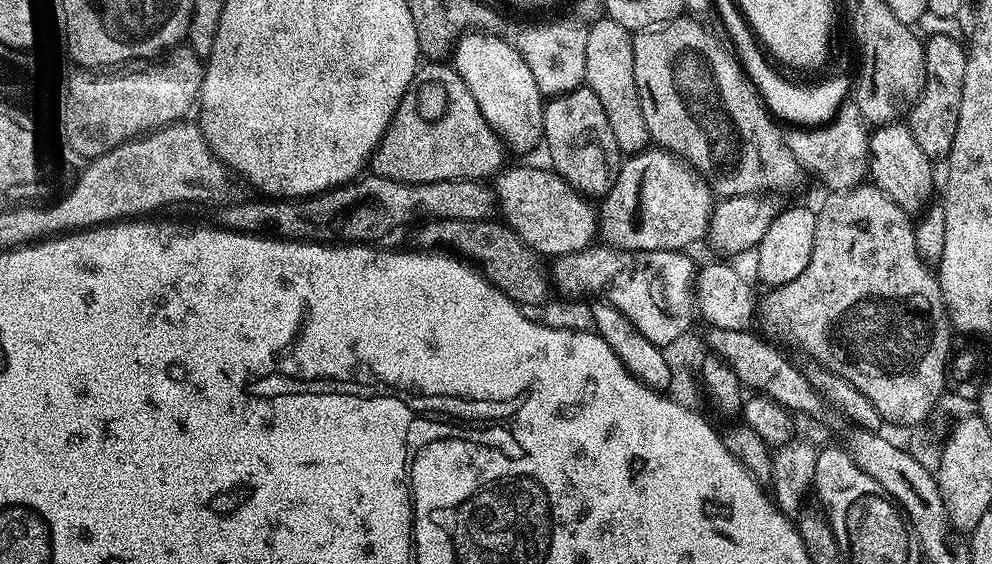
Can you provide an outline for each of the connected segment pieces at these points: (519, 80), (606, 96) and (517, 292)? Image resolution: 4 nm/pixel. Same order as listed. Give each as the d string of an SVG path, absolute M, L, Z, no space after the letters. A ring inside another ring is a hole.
M472 30L456 41L455 56L456 73L466 82L470 94L474 94L478 110L482 110L501 141L516 152L528 152L536 143L539 145L544 139L546 100L540 95L534 74L530 74L530 66L522 62L515 43L502 36L489 36L483 30Z
M607 18L587 27L586 34L586 74L584 84L602 102L610 130L614 130L614 142L618 142L621 153L635 154L649 147L650 137L646 118L642 118L642 106L638 98L638 82L634 82L633 33L626 26Z
M499 219L483 220L482 222L442 220L432 227L434 228L428 234L428 240L432 243L429 245L445 244L448 247L445 249L451 250L463 257L465 261L471 262L498 291L505 292L521 308L535 313L539 323L551 328L574 330L575 332L593 331L594 317L591 313L591 303L584 302L583 304L580 301L583 299L580 298L552 300L554 288L550 283L549 269L547 272L540 265L542 260L538 253L530 246L526 246L526 242L522 242L520 235L512 231L507 223L501 222Z

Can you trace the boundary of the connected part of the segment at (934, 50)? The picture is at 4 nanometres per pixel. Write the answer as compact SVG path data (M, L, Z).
M938 34L927 37L924 46L924 89L909 110L906 123L910 134L914 134L914 142L918 142L922 154L926 154L933 162L943 161L950 154L950 146L954 146L954 130L958 130L958 109L962 107L962 78L966 78L966 58L968 53L963 43L959 44L956 36Z

